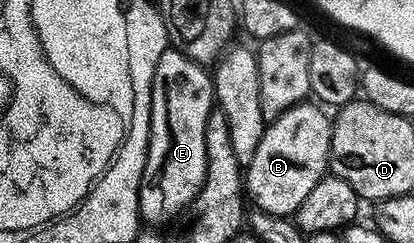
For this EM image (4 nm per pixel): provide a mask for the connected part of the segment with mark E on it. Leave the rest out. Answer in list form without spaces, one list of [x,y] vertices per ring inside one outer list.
[[[171,47],[159,59],[153,76],[149,158],[141,184],[142,222],[168,226],[199,195],[209,170],[207,119],[213,112],[215,94],[210,70]]]

